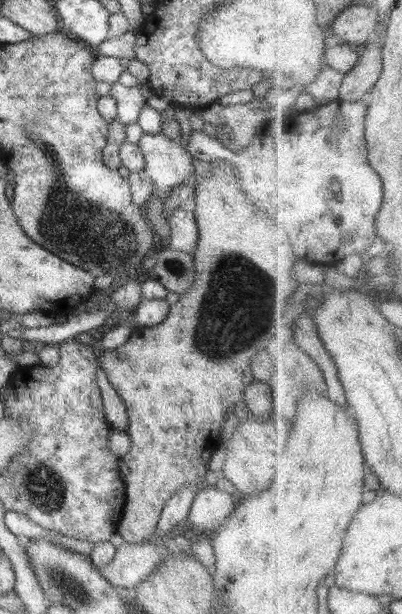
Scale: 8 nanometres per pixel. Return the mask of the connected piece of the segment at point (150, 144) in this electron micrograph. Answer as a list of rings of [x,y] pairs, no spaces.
[[[162,132],[152,135],[143,133],[138,141],[138,147],[142,150],[145,159],[145,170],[153,181],[156,196],[168,199],[170,191],[186,181],[191,175],[194,176],[194,157],[180,144],[180,139],[171,140]]]

